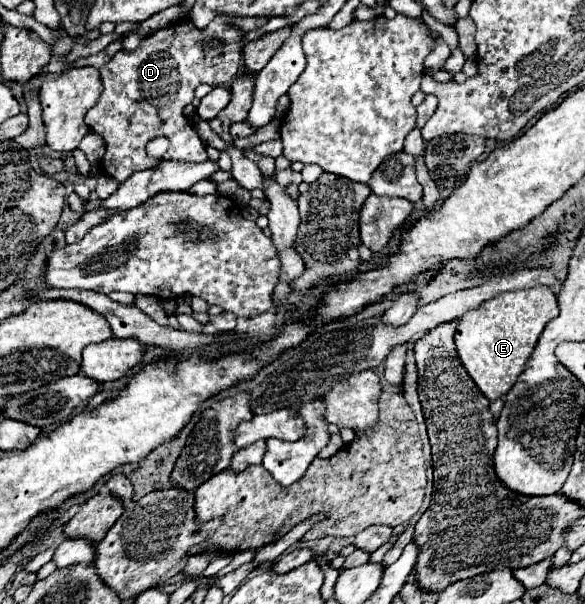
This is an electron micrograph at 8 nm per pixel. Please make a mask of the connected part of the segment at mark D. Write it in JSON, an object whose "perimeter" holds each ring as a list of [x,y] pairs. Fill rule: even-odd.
{"perimeter":[[[180,22],[146,36],[134,52],[116,52],[116,56],[100,68],[104,90],[96,106],[88,110],[86,124],[106,142],[106,154],[100,160],[100,170],[106,176],[122,184],[134,172],[156,168],[162,160],[208,160],[204,142],[192,124],[188,124],[182,110],[192,102],[194,90],[200,84],[224,86],[234,80],[242,56],[240,34],[240,30],[232,28],[232,42],[222,42],[222,48],[206,52],[200,46],[202,40],[206,40],[206,32],[192,32],[190,36],[190,22]],[[156,136],[166,136],[170,140],[170,148],[162,158],[150,158],[146,154],[146,144]]]}

